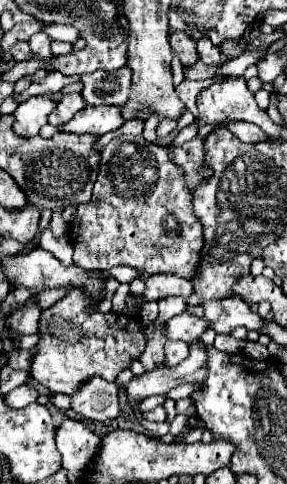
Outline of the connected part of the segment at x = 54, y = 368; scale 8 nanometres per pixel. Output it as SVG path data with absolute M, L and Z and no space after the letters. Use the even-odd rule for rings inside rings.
M74 290L54 306L42 310L38 326L38 344L32 358L30 376L48 386L52 392L74 394L76 386L90 376L102 376L114 380L124 368L130 368L130 362L144 352L146 338L136 316L126 314L86 314L84 308L96 304L86 294ZM128 360L128 362L126 362Z

